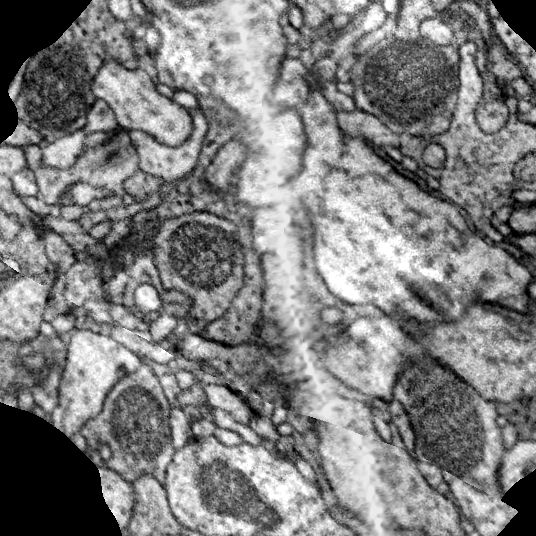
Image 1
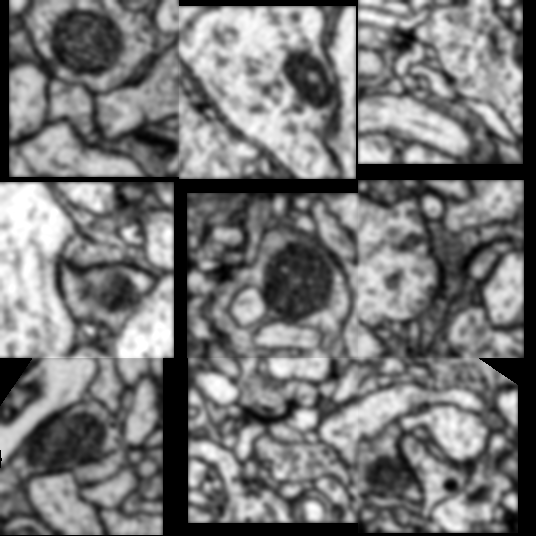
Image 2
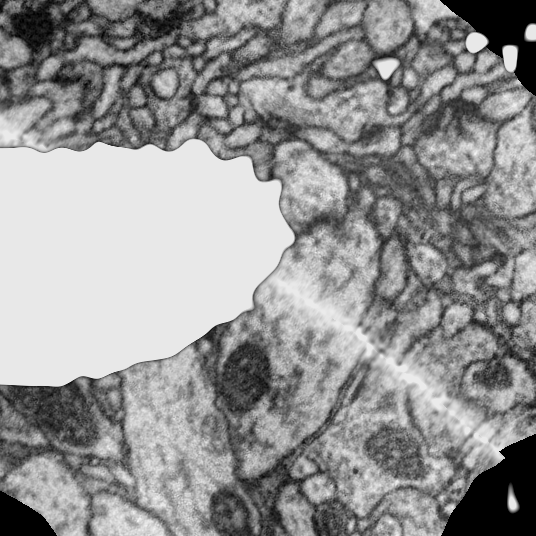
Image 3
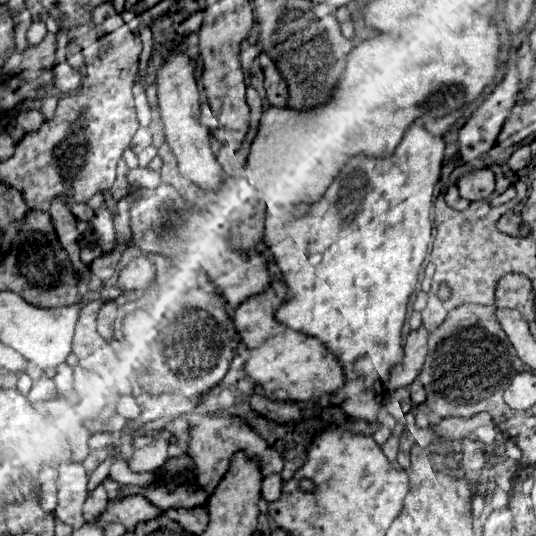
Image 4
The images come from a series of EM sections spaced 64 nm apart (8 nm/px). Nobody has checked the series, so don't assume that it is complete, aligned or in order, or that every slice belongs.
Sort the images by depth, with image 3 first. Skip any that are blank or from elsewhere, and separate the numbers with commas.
3, 2, 4, 1

